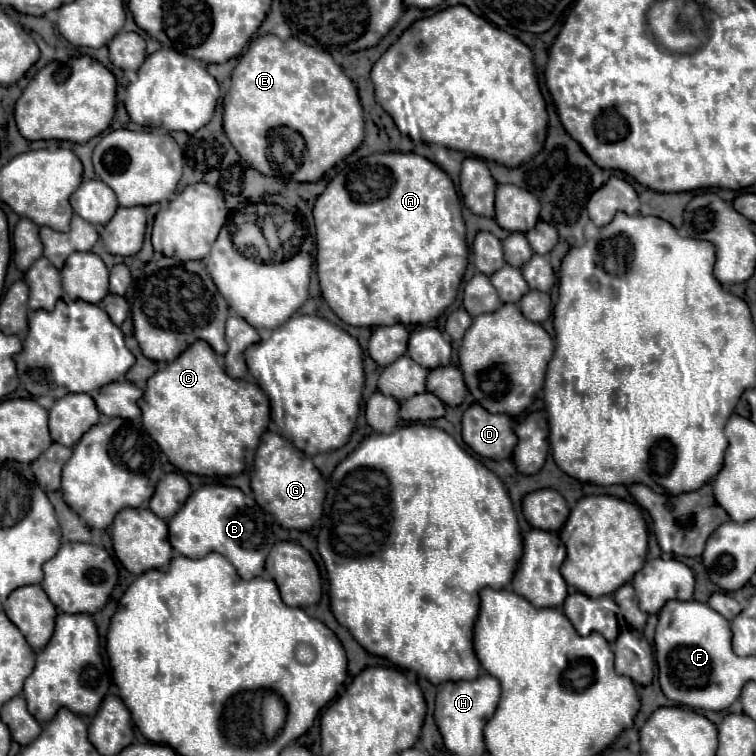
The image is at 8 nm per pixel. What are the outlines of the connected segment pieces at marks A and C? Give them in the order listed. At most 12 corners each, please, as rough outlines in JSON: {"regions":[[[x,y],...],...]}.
{"regions":[[[374,153],[316,199],[322,297],[348,325],[456,299],[446,173]],[[196,341],[148,379],[146,431],[184,473],[250,467],[266,393]]]}

